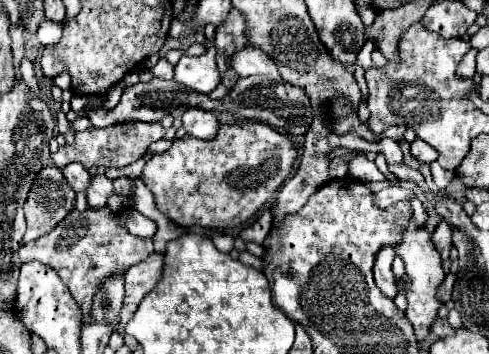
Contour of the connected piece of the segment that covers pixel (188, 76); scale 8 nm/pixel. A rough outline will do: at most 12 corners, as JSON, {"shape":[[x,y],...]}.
{"shape":[[216,48],[201,56],[183,54],[175,80],[201,94],[221,82]]}

